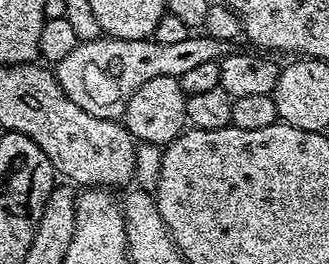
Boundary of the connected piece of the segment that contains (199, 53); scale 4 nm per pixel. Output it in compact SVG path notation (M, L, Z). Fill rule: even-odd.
M192 33L188 37L188 41L179 41L172 45L160 45L160 41L156 41L153 37L149 39L103 37L87 43L78 42L76 49L72 49L72 53L68 53L68 57L64 57L64 61L57 63L56 74L62 92L72 101L76 101L76 105L80 105L80 109L92 113L92 117L121 120L125 116L126 106L132 93L136 93L136 89L140 89L140 85L152 81L152 77L181 79L184 73L189 73L191 69L204 65L204 61L218 63L226 55L229 55L231 50L231 44L205 33Z

